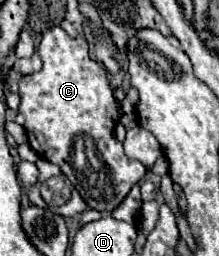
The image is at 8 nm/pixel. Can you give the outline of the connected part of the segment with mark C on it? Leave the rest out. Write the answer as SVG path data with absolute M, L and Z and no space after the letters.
M52 27L42 35L42 43L38 47L42 57L42 69L32 75L24 75L20 81L20 113L26 117L24 129L28 135L30 147L46 161L58 165L66 179L76 187L80 197L86 201L86 209L96 209L100 213L112 213L130 193L132 185L136 185L146 167L140 161L126 157L122 143L114 137L114 127L120 119L118 101L108 85L106 71L102 65L88 57L88 41L84 37L68 37L62 27Z

